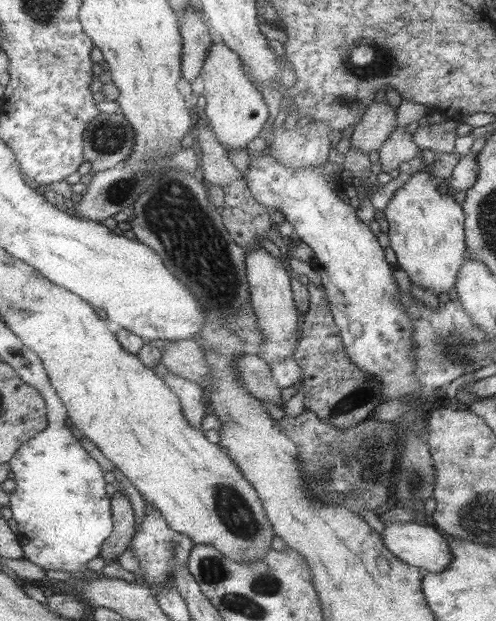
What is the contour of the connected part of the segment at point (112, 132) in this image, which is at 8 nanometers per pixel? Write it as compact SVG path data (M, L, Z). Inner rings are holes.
M122 112L99 113L85 132L84 158L95 173L115 168L134 153L135 137L134 126Z

